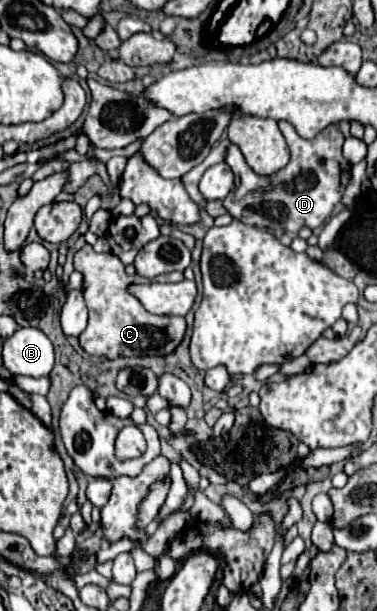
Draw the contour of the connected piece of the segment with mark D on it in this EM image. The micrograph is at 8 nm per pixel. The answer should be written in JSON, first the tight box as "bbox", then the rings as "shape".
{"bbox":[224,120,348,234],"shape":[[[280,120],[278,128],[287,141],[290,162],[286,168],[282,168],[280,172],[268,178],[256,176],[252,168],[246,164],[238,146],[230,144],[226,154],[226,164],[232,166],[232,172],[236,176],[236,186],[228,194],[228,198],[224,198],[224,206],[228,206],[228,212],[236,220],[248,226],[268,228],[272,232],[290,232],[290,234],[298,234],[298,230],[304,226],[316,230],[332,216],[334,206],[342,200],[342,170],[348,170],[348,162],[342,156],[344,136],[338,124],[326,126],[312,140],[306,140],[300,134],[296,134],[290,122]]]}

